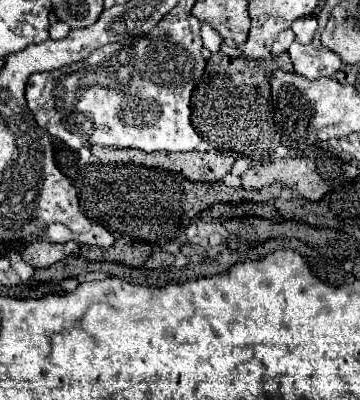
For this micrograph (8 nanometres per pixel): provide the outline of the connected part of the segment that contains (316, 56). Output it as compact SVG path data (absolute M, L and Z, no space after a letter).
M293 42L289 46L289 54L293 60L295 72L305 76L307 80L317 80L321 76L333 76L337 70L343 68L343 62L335 52L327 48L315 48L313 44Z

